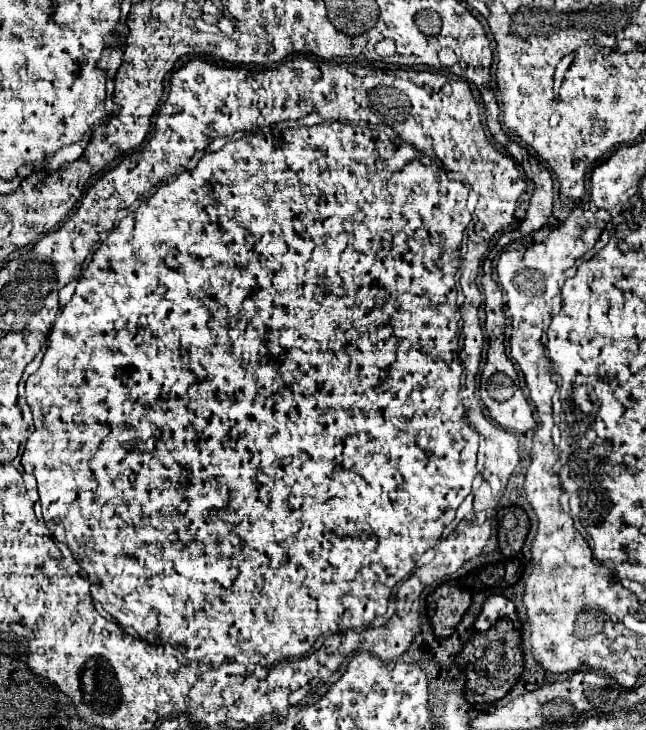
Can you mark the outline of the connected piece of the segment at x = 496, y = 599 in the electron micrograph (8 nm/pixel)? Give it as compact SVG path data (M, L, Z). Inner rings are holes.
M492 594L486 598L484 606L482 606L482 612L480 616L476 618L474 622L474 628L478 632L486 632L490 630L500 618L504 618L508 614L508 598L506 596L500 596L500 594Z

